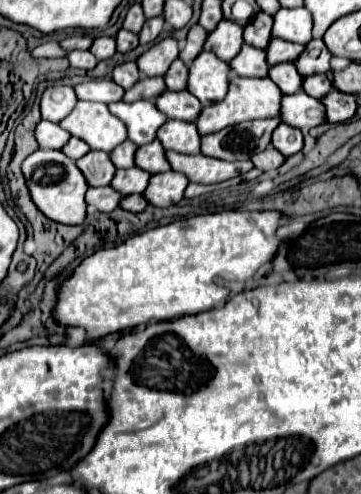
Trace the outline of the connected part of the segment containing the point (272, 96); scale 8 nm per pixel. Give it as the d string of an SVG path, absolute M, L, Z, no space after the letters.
M231 75L231 85L229 85L229 93L221 103L209 105L203 109L203 113L199 115L197 121L197 129L203 135L221 131L225 127L231 125L239 125L243 121L255 121L255 119L281 119L281 99L283 93L281 89L269 79L249 79L249 77L239 77L239 75Z

